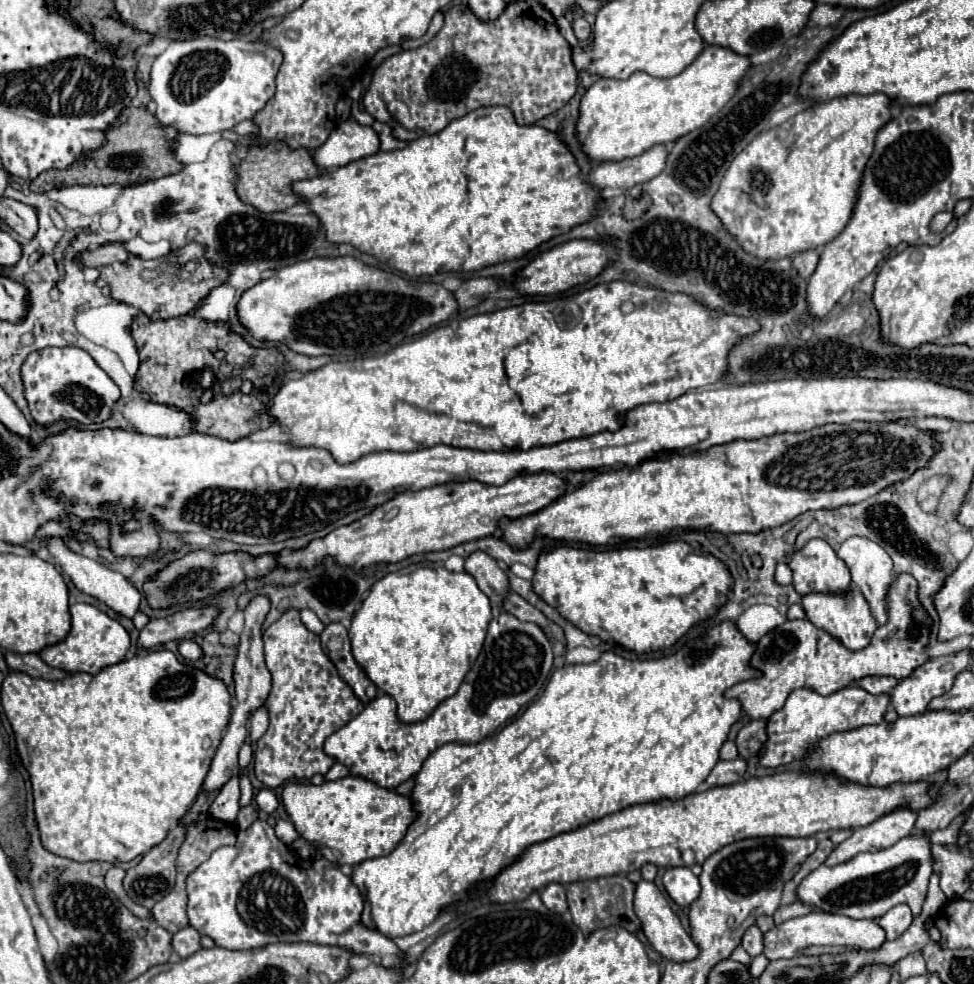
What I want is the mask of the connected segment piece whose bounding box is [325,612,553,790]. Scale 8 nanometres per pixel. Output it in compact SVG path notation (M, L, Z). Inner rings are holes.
M501 612L489 622L485 646L459 690L443 700L429 718L413 724L401 722L395 700L389 694L381 694L357 718L325 740L325 754L345 764L351 774L393 790L415 776L425 758L439 746L447 742L473 744L495 734L541 692L551 666L553 650L543 630L533 622L521 622L513 614Z

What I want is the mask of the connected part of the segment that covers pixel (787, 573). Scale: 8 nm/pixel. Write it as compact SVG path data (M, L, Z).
M785 562L777 564L777 570L775 570L775 582L781 584L781 586L791 584L791 570L789 570L789 566L787 566Z

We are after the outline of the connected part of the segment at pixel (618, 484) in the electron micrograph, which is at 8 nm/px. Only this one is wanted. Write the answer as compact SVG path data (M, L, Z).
M849 422L849 424L825 424L807 432L783 432L783 434L773 434L767 438L759 438L759 440L735 440L729 444L721 444L721 446L713 446L709 450L703 452L691 452L691 454L673 454L669 458L653 458L647 462L641 462L635 468L621 468L621 470L607 470L607 472L599 472L595 474L589 482L585 482L581 488L563 494L561 498L557 498L553 504L549 504L547 508L543 508L537 514L531 516L523 516L519 520L501 520L501 528L503 528L503 540L509 542L515 548L525 548L535 536L547 536L547 538L555 538L555 540L569 540L569 542L583 542L583 544L617 544L617 536L623 540L633 540L633 538L645 538L645 536L665 536L671 530L711 530L711 532L723 532L723 534L731 534L731 532L761 532L761 530L769 530L769 528L777 528L785 522L791 522L793 518L797 518L803 512L809 510L833 510L833 508L841 508L841 506L851 506L857 502L863 502L865 498L879 494L881 490L885 490L885 486L893 486L893 482L903 482L905 478L909 478L909 474L913 474L913 470L921 470L929 464L929 460L941 450L941 442L935 440L933 432L921 430L917 426L911 424L899 424L899 422Z

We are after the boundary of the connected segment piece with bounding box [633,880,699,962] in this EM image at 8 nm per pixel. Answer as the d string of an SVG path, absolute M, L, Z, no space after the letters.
M641 880L635 888L635 914L641 920L641 930L647 936L649 944L665 958L665 960L673 960L673 962L685 962L691 960L699 954L699 948L695 946L695 942L691 940L691 936L685 932L685 928L681 926L679 918L673 914L669 902L665 900L665 896L659 892L659 888L653 882L645 882Z

